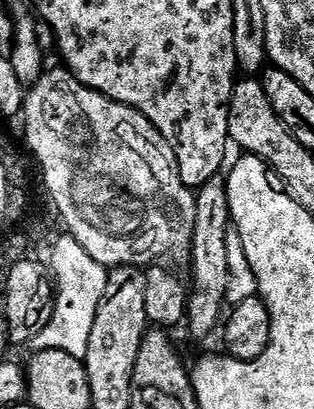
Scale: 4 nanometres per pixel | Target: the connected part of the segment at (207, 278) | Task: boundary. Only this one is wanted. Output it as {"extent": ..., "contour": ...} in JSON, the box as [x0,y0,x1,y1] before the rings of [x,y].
{"extent":[186,175,231,339],"contour":[[[217,175],[204,183],[196,193],[195,233],[191,239],[188,258],[190,264],[192,263],[192,283],[190,279],[186,312],[186,327],[189,327],[191,335],[196,339],[206,338],[216,325],[219,326],[222,319],[228,279],[226,231],[229,226],[231,226],[231,215],[227,182],[223,176]]]}

